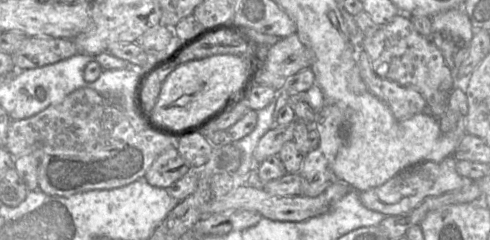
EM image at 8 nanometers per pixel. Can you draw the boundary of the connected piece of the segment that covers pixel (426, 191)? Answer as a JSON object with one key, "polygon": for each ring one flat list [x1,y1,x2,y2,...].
{"polygon":[[454,155,441,161,424,161,407,167,384,184,359,192,361,203,368,209,394,216,409,213,426,198,460,189,465,185,465,179,456,170]]}

